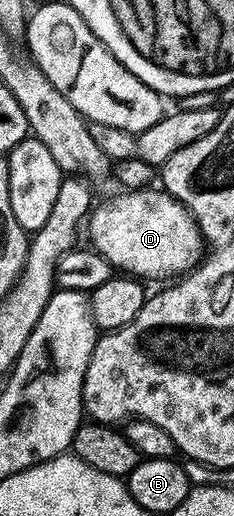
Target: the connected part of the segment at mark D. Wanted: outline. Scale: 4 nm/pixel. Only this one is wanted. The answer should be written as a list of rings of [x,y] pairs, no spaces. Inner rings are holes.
[[[149,186],[137,192],[124,190],[119,194],[121,196],[105,204],[97,203],[86,221],[91,247],[102,253],[113,269],[145,281],[167,281],[183,277],[200,263],[206,252],[200,228],[195,218],[170,193]]]

